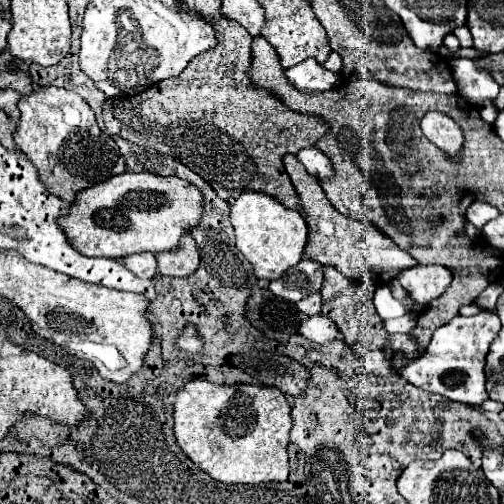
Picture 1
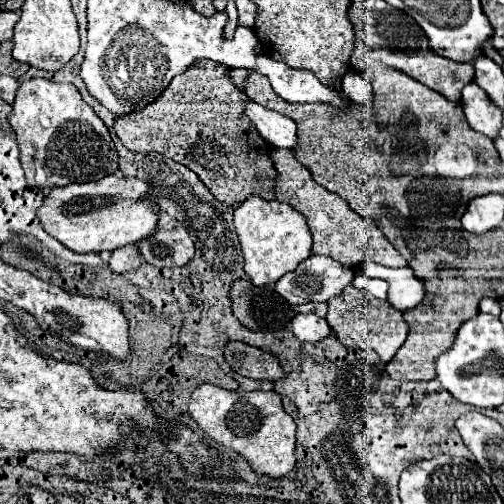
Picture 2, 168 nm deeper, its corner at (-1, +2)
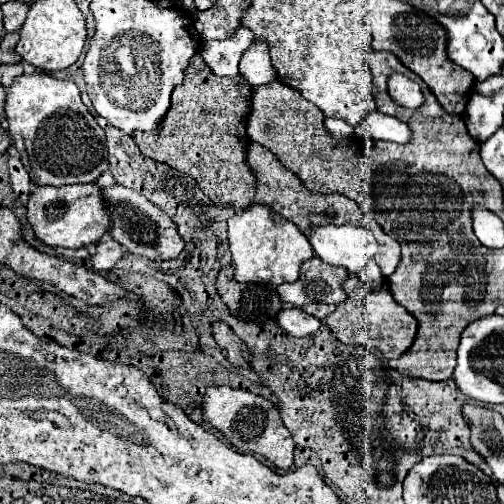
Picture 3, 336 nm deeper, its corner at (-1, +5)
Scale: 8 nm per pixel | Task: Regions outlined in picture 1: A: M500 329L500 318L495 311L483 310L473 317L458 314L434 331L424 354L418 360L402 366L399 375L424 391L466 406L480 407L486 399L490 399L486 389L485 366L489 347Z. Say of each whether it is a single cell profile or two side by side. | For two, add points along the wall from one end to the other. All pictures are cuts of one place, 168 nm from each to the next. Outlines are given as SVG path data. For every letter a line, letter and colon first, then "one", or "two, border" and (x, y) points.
A: one

